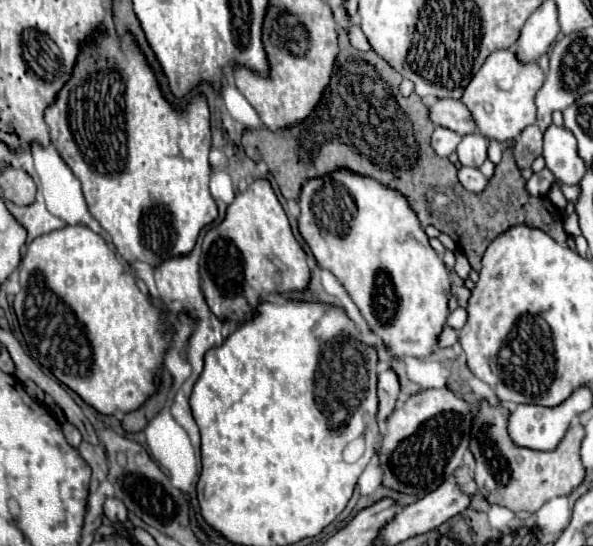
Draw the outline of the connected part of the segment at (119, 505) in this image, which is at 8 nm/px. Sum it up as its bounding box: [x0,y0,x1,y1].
[103,497,127,521]

